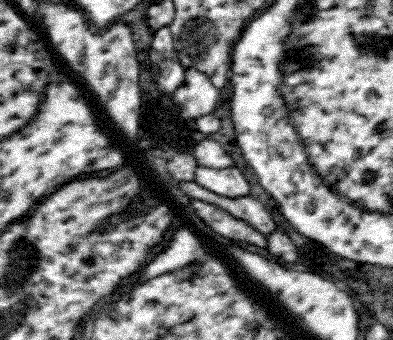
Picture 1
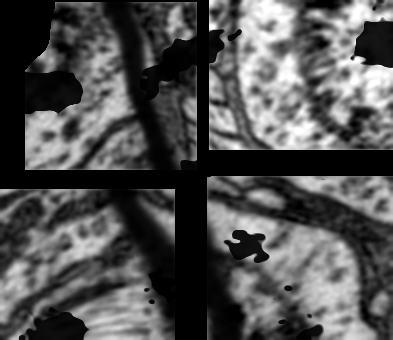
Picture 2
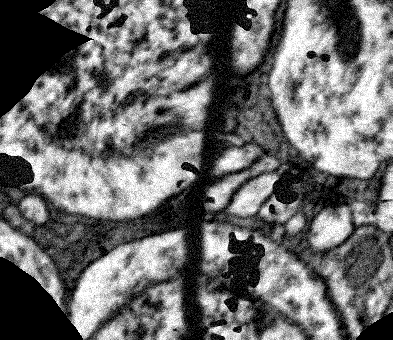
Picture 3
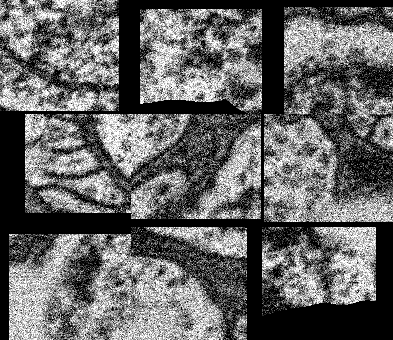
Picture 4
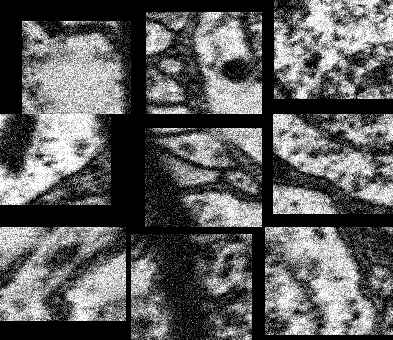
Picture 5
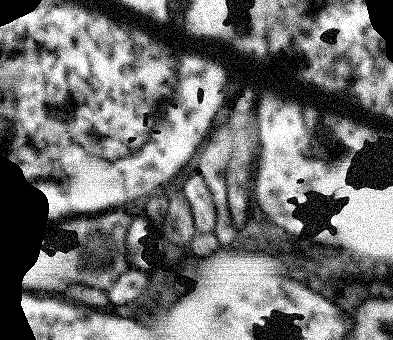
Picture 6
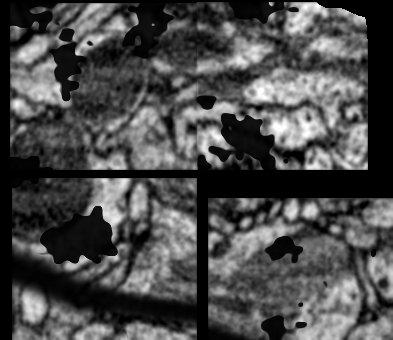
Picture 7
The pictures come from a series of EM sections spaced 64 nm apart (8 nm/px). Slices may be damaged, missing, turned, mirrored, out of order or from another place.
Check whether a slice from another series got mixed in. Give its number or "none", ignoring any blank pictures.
7

